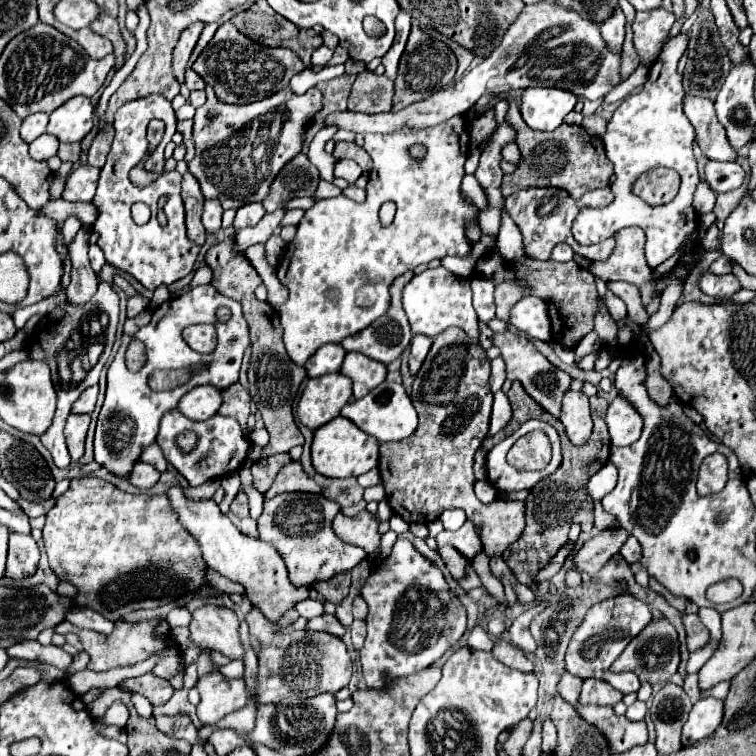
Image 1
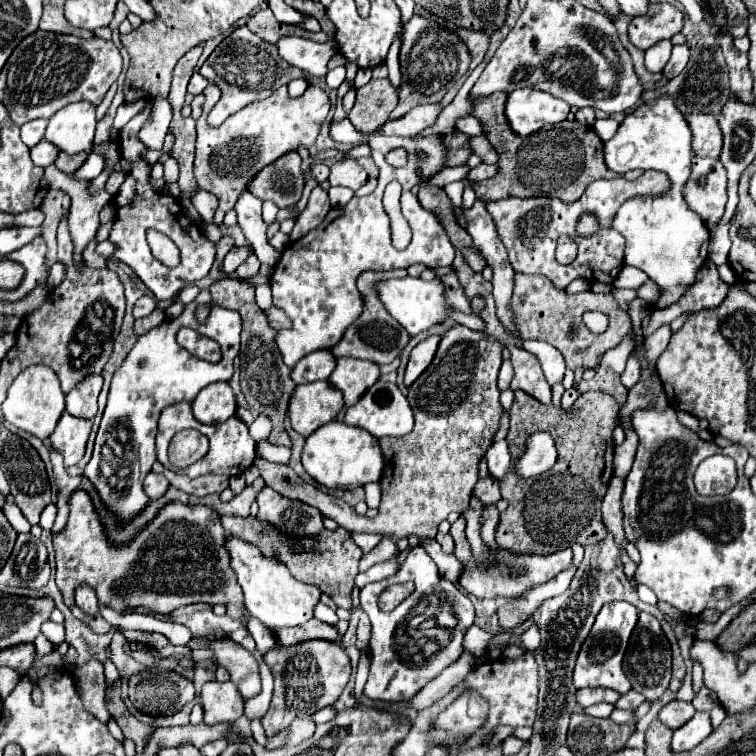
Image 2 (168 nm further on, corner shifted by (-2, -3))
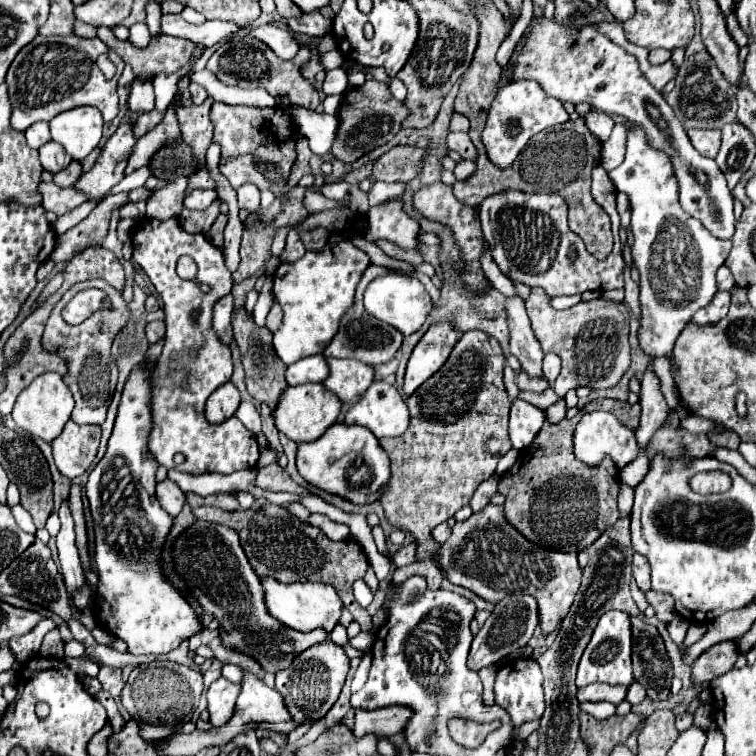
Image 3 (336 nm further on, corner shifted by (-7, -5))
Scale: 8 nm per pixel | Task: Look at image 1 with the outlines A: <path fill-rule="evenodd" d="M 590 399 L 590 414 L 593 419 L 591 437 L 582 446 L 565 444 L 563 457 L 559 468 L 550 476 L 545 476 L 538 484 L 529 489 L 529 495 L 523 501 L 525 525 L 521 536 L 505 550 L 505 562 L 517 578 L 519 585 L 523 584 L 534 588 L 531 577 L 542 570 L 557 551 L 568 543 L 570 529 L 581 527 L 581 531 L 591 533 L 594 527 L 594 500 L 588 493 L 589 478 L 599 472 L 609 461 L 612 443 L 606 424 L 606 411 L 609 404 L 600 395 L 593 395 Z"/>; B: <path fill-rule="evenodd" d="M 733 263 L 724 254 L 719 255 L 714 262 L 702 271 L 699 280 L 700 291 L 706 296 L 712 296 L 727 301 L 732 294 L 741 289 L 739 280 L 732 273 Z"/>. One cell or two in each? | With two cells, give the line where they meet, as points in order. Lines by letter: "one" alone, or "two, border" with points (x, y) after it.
A: one
B: two, border (707, 268), (718, 274), (731, 273)

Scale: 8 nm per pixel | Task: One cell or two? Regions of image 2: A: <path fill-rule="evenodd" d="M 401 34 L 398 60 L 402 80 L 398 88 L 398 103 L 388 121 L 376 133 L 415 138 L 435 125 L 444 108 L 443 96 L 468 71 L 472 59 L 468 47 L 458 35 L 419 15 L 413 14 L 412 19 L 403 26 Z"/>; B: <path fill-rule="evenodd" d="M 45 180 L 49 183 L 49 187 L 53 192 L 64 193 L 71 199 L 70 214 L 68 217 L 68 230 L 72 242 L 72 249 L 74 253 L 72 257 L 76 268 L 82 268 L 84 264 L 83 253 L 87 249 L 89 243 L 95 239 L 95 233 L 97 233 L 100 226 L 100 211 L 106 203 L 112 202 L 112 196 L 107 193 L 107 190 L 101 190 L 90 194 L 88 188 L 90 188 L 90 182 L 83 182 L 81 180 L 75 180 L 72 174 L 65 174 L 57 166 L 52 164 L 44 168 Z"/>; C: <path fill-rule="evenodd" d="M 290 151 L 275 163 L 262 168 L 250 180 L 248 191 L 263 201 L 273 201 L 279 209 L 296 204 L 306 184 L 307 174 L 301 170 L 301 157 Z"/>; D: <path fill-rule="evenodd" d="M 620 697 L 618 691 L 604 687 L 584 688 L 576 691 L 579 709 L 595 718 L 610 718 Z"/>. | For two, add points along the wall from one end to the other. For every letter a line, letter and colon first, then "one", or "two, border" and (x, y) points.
A: two, border (441, 102), (431, 101), (417, 104), (401, 116), (390, 118)
B: one
C: one
D: two, border (614, 704), (603, 701), (596, 702), (582, 710)

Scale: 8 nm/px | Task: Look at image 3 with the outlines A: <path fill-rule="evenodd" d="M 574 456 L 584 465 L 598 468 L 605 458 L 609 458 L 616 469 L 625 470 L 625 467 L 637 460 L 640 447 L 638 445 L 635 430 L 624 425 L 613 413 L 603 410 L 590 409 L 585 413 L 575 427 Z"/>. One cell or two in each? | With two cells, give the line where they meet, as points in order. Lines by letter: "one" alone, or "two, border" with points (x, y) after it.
A: one

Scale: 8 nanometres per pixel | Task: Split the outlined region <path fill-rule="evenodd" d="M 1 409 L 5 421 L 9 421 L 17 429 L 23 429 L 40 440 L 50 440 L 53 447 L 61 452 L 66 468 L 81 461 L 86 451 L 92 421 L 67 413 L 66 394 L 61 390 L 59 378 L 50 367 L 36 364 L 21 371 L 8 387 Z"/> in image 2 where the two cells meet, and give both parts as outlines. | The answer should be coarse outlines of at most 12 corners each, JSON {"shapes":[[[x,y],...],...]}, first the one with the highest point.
{"shapes":[[[26,367],[8,387],[5,421],[46,441],[66,394],[55,371]],[[63,410],[48,440],[66,468],[79,463],[92,421]]]}

